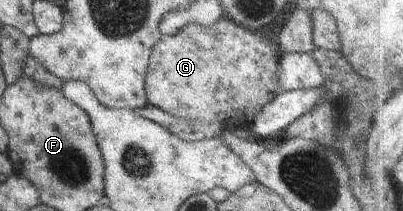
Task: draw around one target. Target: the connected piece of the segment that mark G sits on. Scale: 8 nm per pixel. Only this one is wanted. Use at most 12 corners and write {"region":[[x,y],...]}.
{"region":[[227,16],[162,35],[153,106],[225,128],[282,93],[276,45]]}

